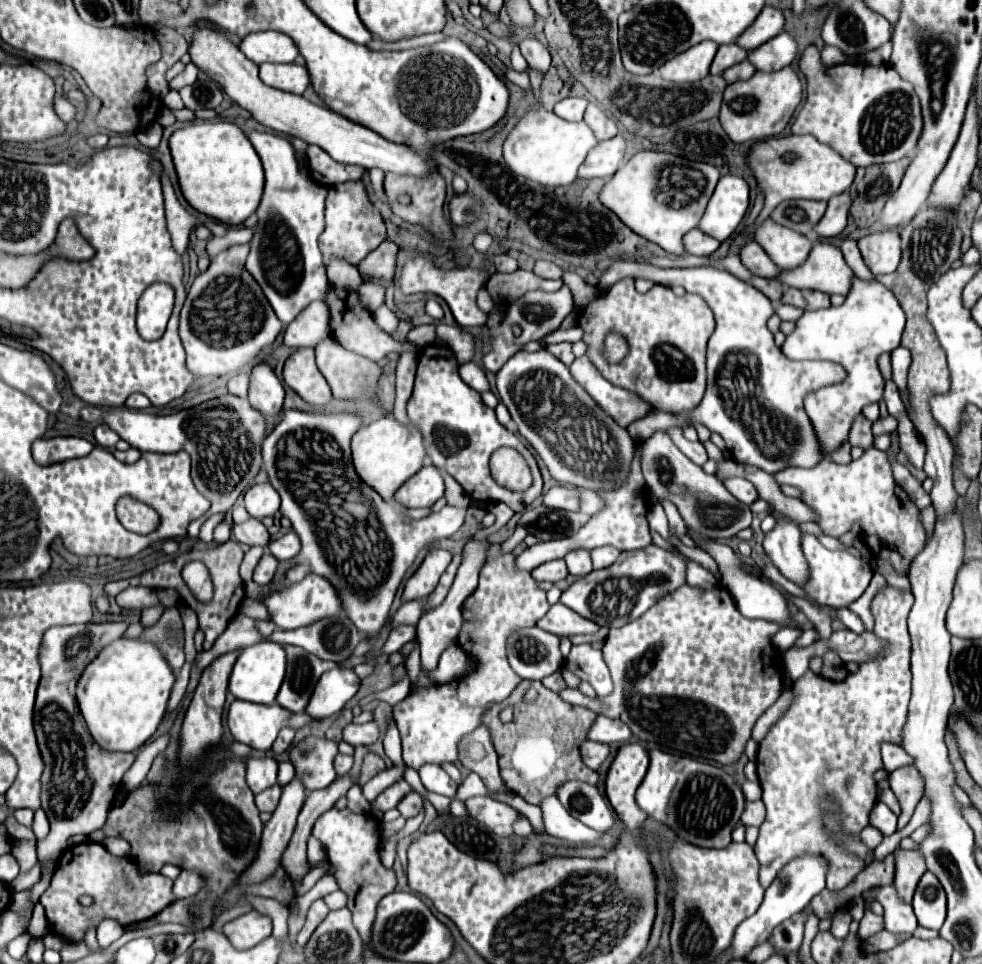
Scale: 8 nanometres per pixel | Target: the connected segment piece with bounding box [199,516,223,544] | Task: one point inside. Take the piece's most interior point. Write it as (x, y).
(206, 535)

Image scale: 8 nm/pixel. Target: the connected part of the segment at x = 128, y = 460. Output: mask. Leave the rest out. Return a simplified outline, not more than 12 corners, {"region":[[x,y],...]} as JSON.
{"region":[[135,448],[125,452],[115,450],[113,456],[125,464],[139,460],[141,452]]}

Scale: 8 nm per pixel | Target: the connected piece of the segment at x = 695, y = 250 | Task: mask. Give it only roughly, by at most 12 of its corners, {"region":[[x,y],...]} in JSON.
{"region":[[693,228],[683,236],[691,256],[711,256],[719,240]]}

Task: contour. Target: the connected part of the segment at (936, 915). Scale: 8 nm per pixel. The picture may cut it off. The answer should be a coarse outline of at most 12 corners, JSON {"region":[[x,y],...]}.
{"region":[[925,872],[913,896],[919,926],[939,930],[947,900],[935,874]]}

